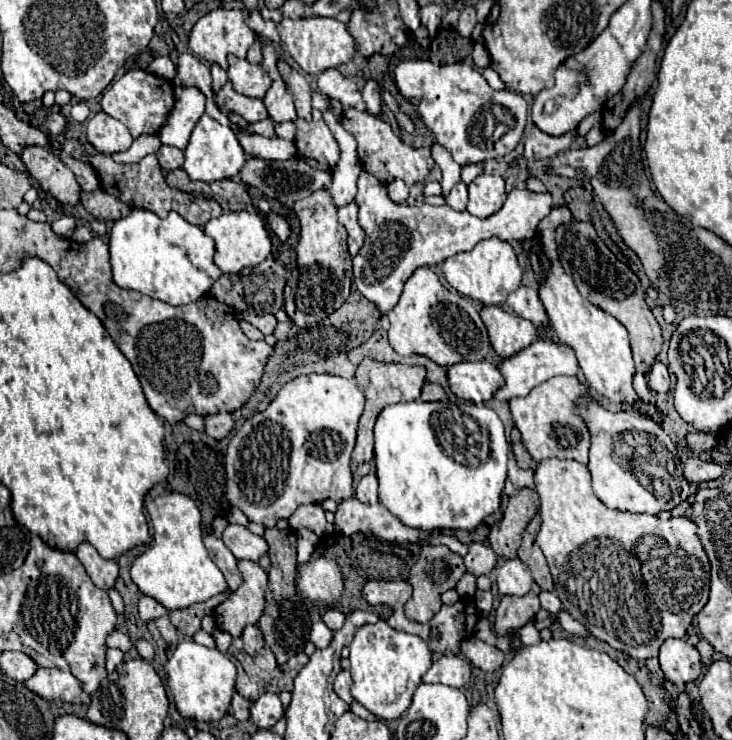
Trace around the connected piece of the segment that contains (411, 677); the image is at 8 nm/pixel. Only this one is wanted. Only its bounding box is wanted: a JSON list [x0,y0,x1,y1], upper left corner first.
[349,619,431,719]

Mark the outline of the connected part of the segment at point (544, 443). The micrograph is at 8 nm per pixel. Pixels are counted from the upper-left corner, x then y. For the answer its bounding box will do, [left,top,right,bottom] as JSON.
[509,377,589,465]

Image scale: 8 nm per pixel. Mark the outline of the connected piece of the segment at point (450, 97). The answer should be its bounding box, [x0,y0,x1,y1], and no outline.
[395,61,527,165]

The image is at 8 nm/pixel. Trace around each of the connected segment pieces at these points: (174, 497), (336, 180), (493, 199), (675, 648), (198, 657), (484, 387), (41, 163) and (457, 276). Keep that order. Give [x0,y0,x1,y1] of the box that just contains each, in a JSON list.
[[131,493,225,611],[323,111,361,207],[467,175,507,217],[659,639,701,685],[165,639,237,723],[447,361,505,405],[21,147,81,205],[443,237,523,305]]

